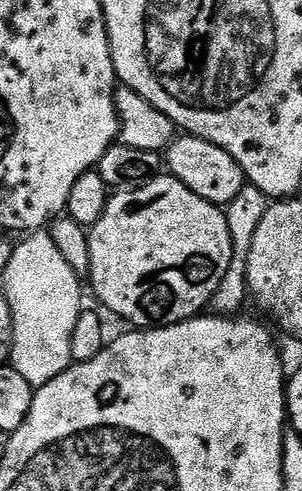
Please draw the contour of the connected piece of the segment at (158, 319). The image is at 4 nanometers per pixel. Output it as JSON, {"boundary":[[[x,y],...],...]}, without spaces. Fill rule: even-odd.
{"boundary":[[[163,173],[150,183],[145,183],[137,189],[122,189],[111,194],[108,205],[93,227],[89,228],[91,267],[88,278],[90,284],[94,286],[94,295],[111,311],[114,315],[119,315],[122,319],[127,319],[130,325],[138,329],[148,327],[167,327],[173,323],[183,323],[186,319],[201,316],[210,307],[212,297],[216,289],[220,289],[220,281],[224,281],[224,273],[228,273],[228,265],[232,265],[234,250],[232,249],[232,237],[228,233],[228,221],[225,210],[217,203],[204,201],[204,197],[196,197],[188,185],[184,185],[180,180],[174,178],[169,173]]]}

